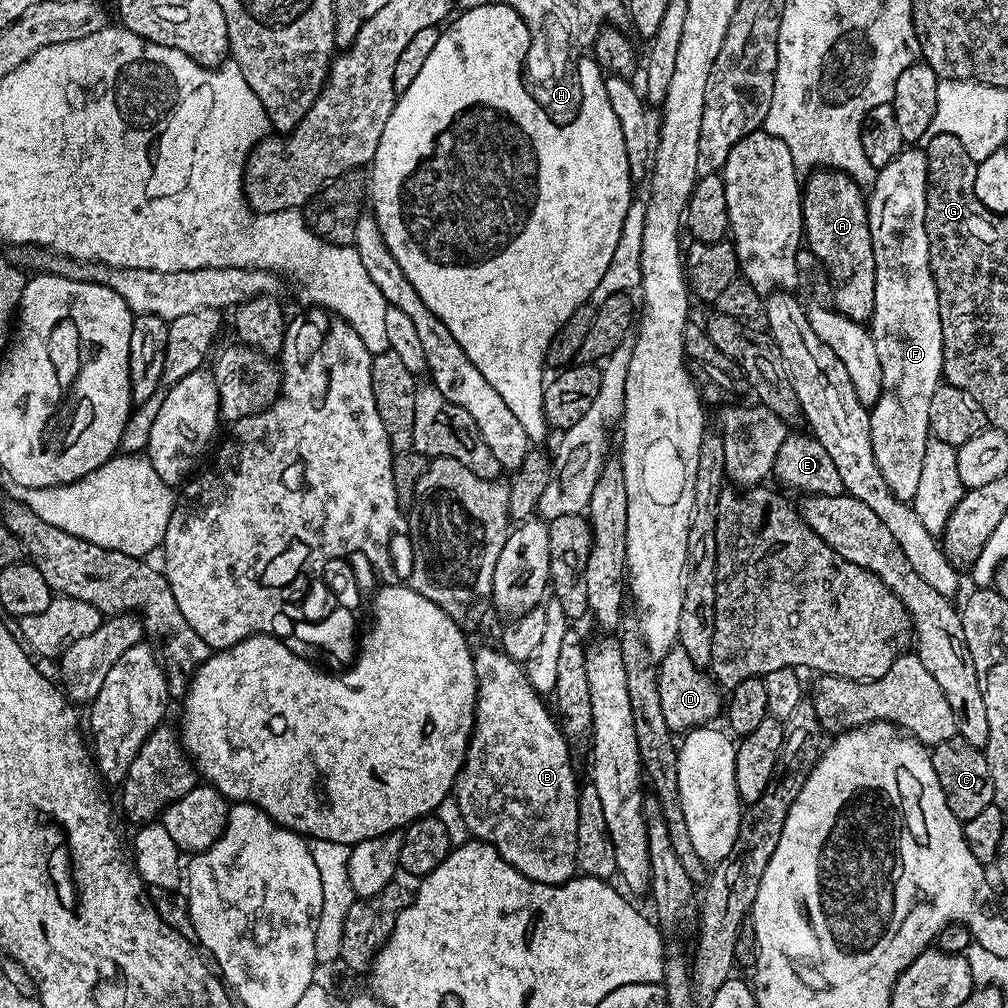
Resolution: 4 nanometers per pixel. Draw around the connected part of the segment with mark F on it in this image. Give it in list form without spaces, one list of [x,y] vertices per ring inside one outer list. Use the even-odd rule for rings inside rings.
[[[908,146],[885,168],[879,169],[876,181],[870,185],[868,201],[868,225],[870,238],[874,246],[874,266],[876,267],[876,281],[874,282],[874,314],[870,321],[870,331],[874,338],[874,347],[878,350],[878,362],[882,362],[882,394],[878,402],[871,405],[868,417],[870,418],[870,440],[874,446],[874,460],[878,462],[878,470],[882,478],[886,478],[886,486],[894,494],[894,498],[911,502],[918,494],[918,481],[922,475],[922,462],[926,458],[926,446],[930,439],[930,398],[934,398],[934,390],[942,382],[944,374],[944,347],[942,346],[942,322],[940,321],[940,307],[938,306],[938,289],[932,277],[930,266],[930,242],[926,234],[926,190],[928,189],[928,157],[919,147]]]

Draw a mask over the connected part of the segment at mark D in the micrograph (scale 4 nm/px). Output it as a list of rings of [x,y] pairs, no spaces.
[[[680,647],[671,648],[664,656],[659,657],[656,673],[658,695],[661,698],[661,714],[666,720],[666,726],[673,734],[684,734],[694,728],[707,725],[716,715],[722,712],[722,695],[715,679],[707,671],[694,662],[686,650]]]

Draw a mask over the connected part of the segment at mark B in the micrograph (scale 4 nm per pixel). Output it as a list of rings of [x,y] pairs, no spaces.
[[[477,647],[472,653],[474,662],[474,674],[476,675],[476,720],[472,724],[472,737],[468,743],[468,749],[464,755],[464,764],[460,768],[460,773],[456,779],[454,789],[454,799],[458,802],[458,810],[462,810],[462,818],[466,818],[466,826],[469,833],[475,839],[483,840],[485,844],[494,846],[514,870],[526,874],[534,882],[543,884],[565,884],[566,881],[573,879],[577,875],[576,867],[576,835],[578,834],[578,783],[576,776],[572,773],[572,756],[568,753],[569,741],[566,739],[559,723],[553,718],[544,706],[541,695],[530,686],[528,675],[524,673],[523,667],[517,661],[511,660],[507,654],[497,647],[479,648]]]

